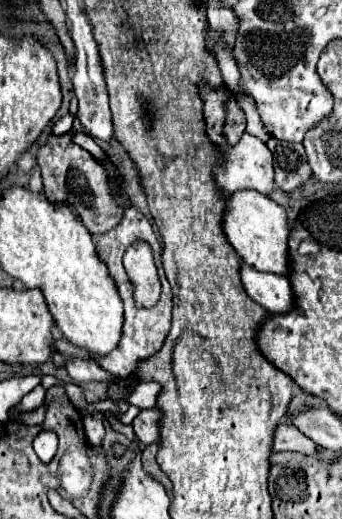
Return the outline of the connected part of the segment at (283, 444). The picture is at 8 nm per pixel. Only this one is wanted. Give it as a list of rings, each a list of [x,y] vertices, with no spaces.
[[[280,424],[274,434],[274,452],[300,452],[306,456],[320,456],[320,448],[296,426]]]

